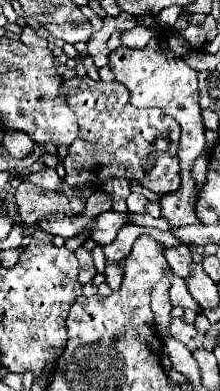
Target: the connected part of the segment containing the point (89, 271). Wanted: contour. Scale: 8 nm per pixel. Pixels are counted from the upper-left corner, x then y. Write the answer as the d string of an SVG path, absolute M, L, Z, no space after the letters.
M78 248L78 250L76 250L76 258L78 258L78 262L80 262L80 280L82 280L82 284L92 282L94 276L96 276L96 268L94 268L92 254L86 252L84 248Z

